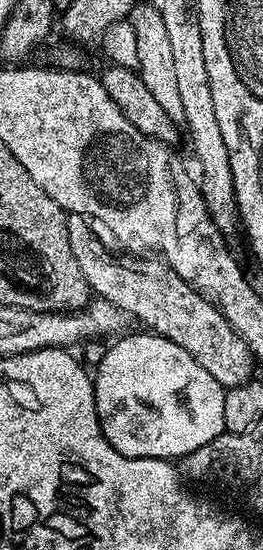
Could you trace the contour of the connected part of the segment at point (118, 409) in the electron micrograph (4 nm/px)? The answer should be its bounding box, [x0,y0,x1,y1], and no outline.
[94,331,225,459]

